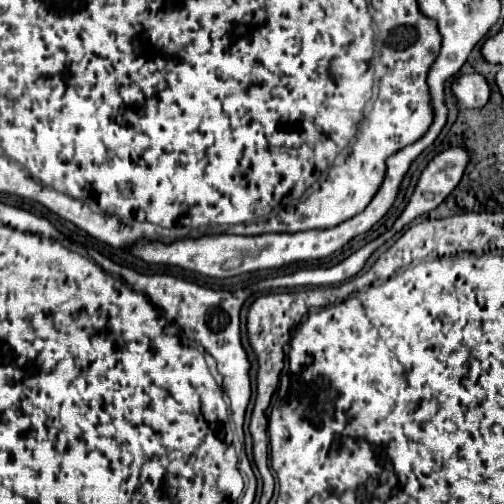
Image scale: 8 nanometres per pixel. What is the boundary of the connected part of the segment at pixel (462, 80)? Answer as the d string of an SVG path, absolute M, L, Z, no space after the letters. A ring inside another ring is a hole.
M481 74L459 76L451 84L451 92L455 96L457 106L463 108L483 108L489 100L489 86Z

